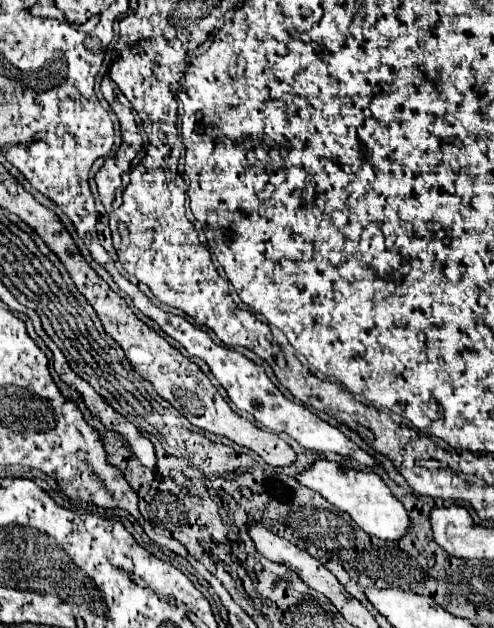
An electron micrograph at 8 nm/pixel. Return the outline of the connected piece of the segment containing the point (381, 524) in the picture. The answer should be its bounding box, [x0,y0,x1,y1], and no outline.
[296,458,410,540]

